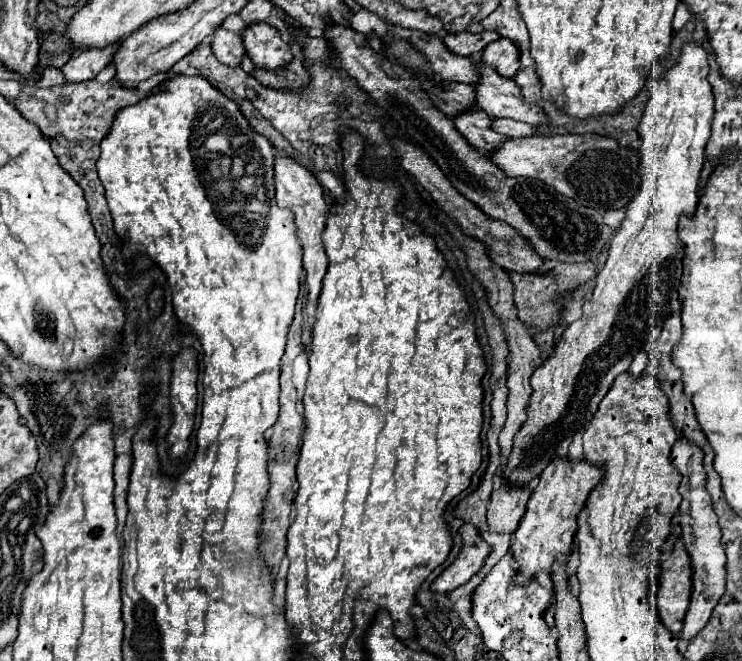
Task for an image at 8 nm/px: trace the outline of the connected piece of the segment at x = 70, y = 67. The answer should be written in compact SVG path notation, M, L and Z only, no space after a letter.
M120 42L104 46L104 48L84 48L82 52L76 52L62 66L66 80L68 82L84 82L84 80L98 76L98 72L112 62L112 50L116 50L116 46L120 46Z

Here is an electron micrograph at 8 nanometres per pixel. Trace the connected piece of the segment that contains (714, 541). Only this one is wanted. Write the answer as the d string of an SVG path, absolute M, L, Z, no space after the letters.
M680 436L676 440L676 444L672 446L670 460L682 472L682 482L680 482L680 494L682 494L680 526L684 532L682 542L692 558L692 568L694 568L694 590L692 590L690 608L688 608L688 614L684 620L682 636L680 636L682 644L688 644L706 626L706 622L708 622L716 602L724 594L724 586L726 586L726 568L724 568L726 556L724 556L724 548L720 544L720 526L718 526L718 518L712 508L712 498L706 492L706 472L702 466L702 458L704 458L704 452L700 450L700 446L690 442L686 436Z

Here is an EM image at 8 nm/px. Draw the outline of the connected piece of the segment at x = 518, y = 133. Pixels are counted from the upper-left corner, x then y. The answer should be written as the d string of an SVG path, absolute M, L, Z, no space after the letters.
M494 120L492 130L498 134L506 134L510 138L526 138L526 136L536 136L536 128L524 122L516 120Z

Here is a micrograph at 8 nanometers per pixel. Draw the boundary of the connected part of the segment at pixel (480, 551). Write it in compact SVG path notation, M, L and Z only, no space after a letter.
M464 524L462 530L464 546L452 566L448 566L432 584L436 592L452 592L454 588L466 584L482 566L488 554L492 552L490 544L480 536L480 532L472 524Z

